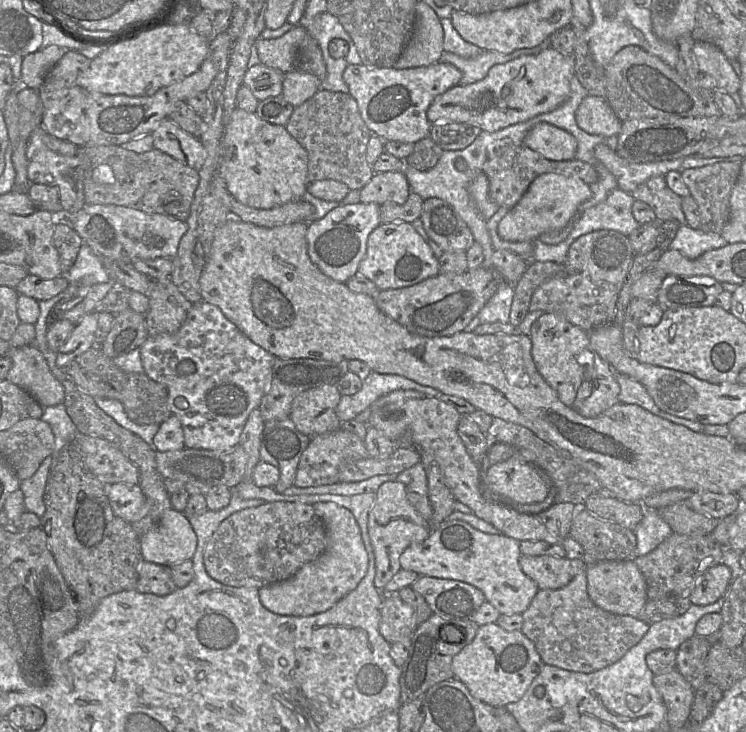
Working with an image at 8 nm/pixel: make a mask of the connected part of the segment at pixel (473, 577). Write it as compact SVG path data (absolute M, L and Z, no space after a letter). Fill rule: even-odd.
M446 520L435 525L426 540L407 547L400 556L404 570L419 576L453 579L481 590L485 600L500 614L522 614L539 591L537 584L521 569L520 542L502 533L487 534L461 520Z

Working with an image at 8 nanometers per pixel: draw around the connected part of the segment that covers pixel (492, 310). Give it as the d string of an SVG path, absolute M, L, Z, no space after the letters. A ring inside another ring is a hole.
M502 282L495 294L464 328L465 332L472 332L479 324L501 322L508 323L514 287Z

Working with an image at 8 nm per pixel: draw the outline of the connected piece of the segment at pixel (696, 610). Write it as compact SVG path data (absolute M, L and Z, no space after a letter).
M726 593L716 602L708 605L694 605L682 615L664 619L649 625L649 630L638 644L632 647L620 660L610 666L613 675L621 675L621 671L636 659L648 647L650 649L677 650L679 646L695 635L695 627L699 619L708 613L720 613Z

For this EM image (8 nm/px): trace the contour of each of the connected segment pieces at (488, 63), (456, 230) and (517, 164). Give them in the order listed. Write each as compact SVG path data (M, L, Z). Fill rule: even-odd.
M549 38L538 46L517 49L510 54L496 50L483 50L483 52L475 58L464 58L451 52L443 51L439 61L451 63L456 66L462 73L460 84L466 85L482 80L486 77L490 68L496 64L506 63L522 55L538 54L548 47L550 47Z
M440 198L423 200L423 228L443 252L466 252L475 242L472 232L452 205Z
M507 139L505 143L497 149L488 153L486 141L480 146L478 152L483 151L483 172L489 182L489 197L499 206L514 207L529 188L531 182L541 174L556 173L565 176L580 178L586 184L593 184L598 181L598 174L590 164L577 160L553 161L541 156L538 152L530 149L525 142L514 143Z

